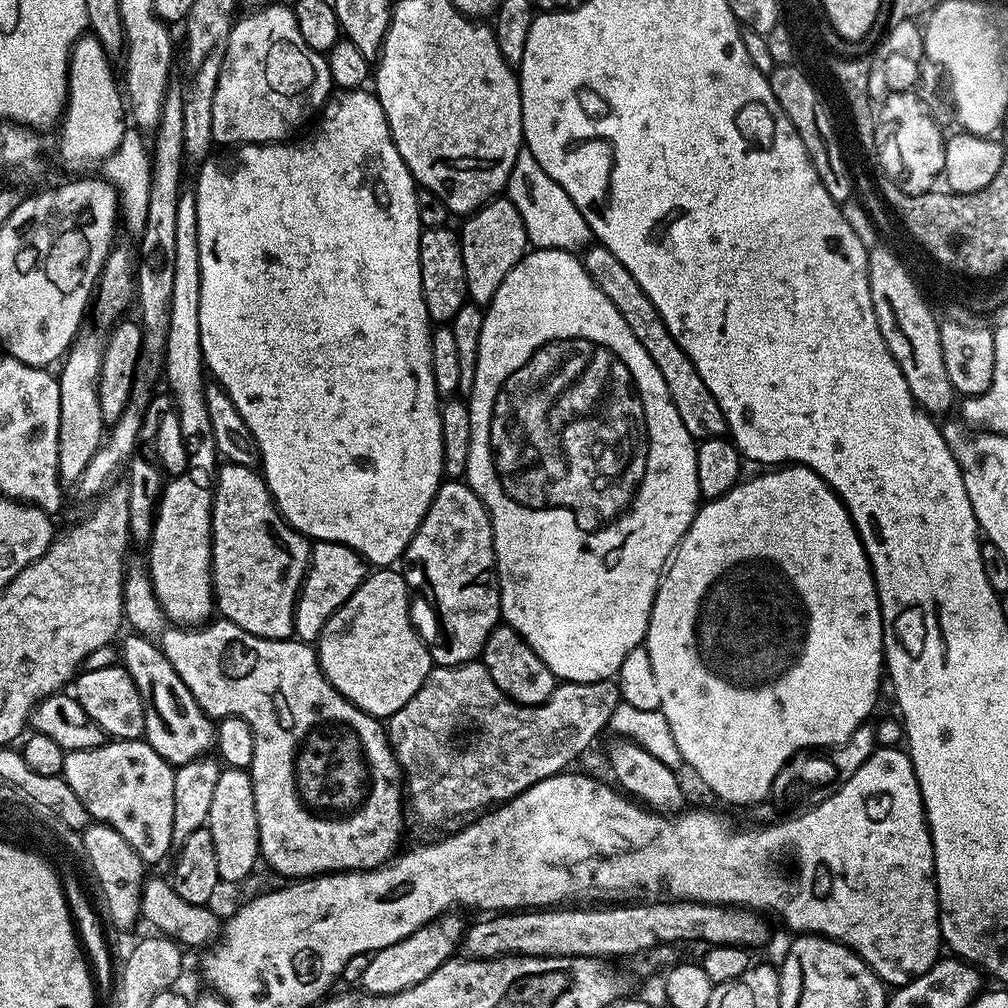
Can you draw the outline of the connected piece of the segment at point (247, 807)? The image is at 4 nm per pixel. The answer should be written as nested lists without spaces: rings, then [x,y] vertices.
[[[225,767],[221,771],[210,802],[207,828],[214,838],[214,851],[218,861],[218,874],[225,885],[244,880],[261,859],[258,834],[258,810],[254,810],[252,777],[243,768]]]

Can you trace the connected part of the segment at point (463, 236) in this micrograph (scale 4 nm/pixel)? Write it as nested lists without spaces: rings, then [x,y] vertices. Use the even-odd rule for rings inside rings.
[[[507,198],[489,200],[461,224],[464,225],[458,228],[458,235],[462,246],[462,266],[466,266],[468,300],[487,306],[494,294],[498,294],[498,286],[502,286],[506,274],[510,274],[529,251],[526,226],[522,226],[522,214],[514,210],[514,202]]]

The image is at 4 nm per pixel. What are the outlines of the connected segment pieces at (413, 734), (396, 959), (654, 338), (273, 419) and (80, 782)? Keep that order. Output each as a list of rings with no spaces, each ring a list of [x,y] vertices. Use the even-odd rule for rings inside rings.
[[[475,660],[454,667],[435,665],[406,706],[387,719],[386,731],[392,752],[406,777],[408,798],[416,798],[413,815],[424,824],[440,824],[468,812],[504,803],[538,781],[565,771],[596,736],[607,729],[621,702],[619,685],[612,680],[603,680],[594,683],[563,681],[543,704],[514,703],[495,685],[483,661]],[[468,724],[478,726],[481,736],[474,747],[460,751],[451,741],[460,728]]]
[[[445,914],[439,920],[431,920],[426,926],[414,930],[414,934],[394,942],[394,946],[386,946],[371,953],[366,974],[362,974],[359,987],[365,992],[371,992],[373,996],[385,996],[401,992],[410,986],[418,986],[422,978],[430,978],[430,974],[438,970],[438,966],[442,966],[457,955],[465,931],[466,924],[463,924],[456,914]]]
[[[599,242],[583,249],[582,259],[586,274],[590,274],[590,278],[598,286],[598,290],[602,290],[602,294],[606,294],[606,298],[610,298],[610,302],[614,302],[618,314],[622,314],[622,318],[626,318],[626,326],[630,326],[630,330],[634,330],[634,338],[638,338],[638,342],[642,342],[646,354],[650,354],[650,358],[654,358],[654,366],[658,366],[658,370],[662,370],[662,378],[670,390],[670,398],[674,398],[674,406],[677,408],[679,416],[682,417],[686,430],[690,430],[693,440],[699,442],[712,440],[715,436],[724,436],[728,432],[728,423],[722,414],[722,406],[718,406],[714,394],[710,394],[710,390],[706,390],[706,382],[702,382],[698,370],[694,370],[694,362],[690,362],[690,358],[682,350],[682,346],[678,346],[678,342],[674,342],[670,330],[666,330],[666,322],[662,322],[654,302],[650,302],[650,298],[646,298],[642,286],[638,286],[638,282],[634,282],[634,274],[630,274],[630,270],[626,270],[626,266],[622,266],[622,262],[618,262],[618,258],[614,258],[614,254],[610,254],[610,250],[603,248]]]
[[[353,88],[353,89],[351,89],[351,90],[340,90],[340,91],[337,91],[337,92],[336,92],[336,93],[335,93],[335,95],[333,95],[333,96],[332,96],[332,97],[331,97],[331,99],[329,99],[329,101],[328,101],[328,103],[327,103],[327,104],[325,104],[325,105],[324,105],[324,107],[323,107],[323,109],[322,109],[322,117],[323,117],[323,116],[324,116],[324,121],[322,121],[322,122],[321,122],[321,124],[320,124],[320,128],[316,128],[316,129],[314,129],[314,130],[313,130],[313,132],[312,132],[312,137],[310,137],[310,138],[309,138],[309,140],[296,140],[296,139],[293,139],[293,140],[292,140],[292,141],[291,141],[291,142],[277,142],[277,143],[274,143],[274,144],[242,144],[242,145],[239,145],[239,147],[237,147],[237,148],[236,148],[236,149],[235,149],[235,150],[232,150],[232,151],[229,151],[229,152],[232,152],[232,153],[230,153],[230,154],[229,154],[229,156],[216,156],[216,155],[217,155],[217,154],[212,154],[212,155],[209,155],[209,157],[208,157],[208,159],[207,159],[207,160],[205,160],[205,161],[203,161],[203,163],[201,163],[201,164],[200,164],[200,165],[199,165],[199,168],[200,168],[200,173],[198,173],[198,174],[197,174],[197,176],[196,176],[196,185],[194,185],[194,191],[195,191],[195,194],[196,194],[196,201],[197,201],[197,202],[198,202],[198,258],[199,258],[199,259],[200,259],[200,265],[201,265],[201,266],[202,266],[202,302],[198,302],[198,326],[199,326],[199,327],[200,327],[200,345],[201,345],[201,346],[202,346],[202,354],[203,354],[203,355],[204,355],[204,363],[205,363],[205,365],[206,365],[206,368],[207,368],[207,371],[208,371],[208,372],[209,372],[209,373],[210,373],[210,376],[211,376],[211,379],[212,379],[212,380],[213,380],[213,381],[215,381],[215,383],[217,383],[217,384],[220,384],[220,385],[221,385],[221,386],[223,386],[223,388],[224,388],[224,389],[225,389],[225,390],[226,390],[226,394],[230,394],[230,398],[231,398],[231,399],[232,399],[232,401],[233,401],[233,402],[234,402],[234,406],[238,406],[238,414],[242,414],[242,418],[243,418],[243,419],[244,419],[244,421],[245,421],[245,422],[246,422],[246,426],[250,426],[250,434],[254,434],[254,442],[258,442],[258,450],[259,450],[259,451],[260,451],[260,463],[259,463],[259,467],[260,467],[260,468],[261,468],[261,469],[262,469],[262,475],[263,475],[263,477],[264,477],[264,481],[265,481],[265,482],[266,482],[266,486],[267,486],[267,487],[268,487],[268,489],[269,489],[269,490],[270,490],[270,494],[271,494],[271,495],[272,495],[272,501],[273,501],[273,502],[275,502],[275,504],[276,504],[276,509],[278,509],[278,510],[279,510],[279,512],[280,512],[280,513],[281,513],[281,514],[283,514],[283,516],[284,516],[284,520],[285,520],[285,521],[286,521],[286,523],[287,523],[287,524],[288,524],[288,525],[290,525],[290,526],[291,526],[291,527],[292,527],[292,528],[293,528],[293,529],[294,529],[294,530],[295,530],[295,531],[296,531],[296,532],[300,532],[300,533],[302,533],[302,535],[303,535],[303,536],[307,536],[307,537],[308,537],[308,539],[309,539],[309,541],[312,541],[312,542],[315,542],[315,541],[317,541],[317,540],[329,540],[329,541],[330,541],[330,542],[338,542],[338,543],[339,543],[339,544],[341,544],[341,545],[342,545],[342,546],[350,546],[350,550],[354,550],[354,551],[355,551],[355,552],[356,552],[356,553],[357,553],[357,554],[359,554],[359,556],[361,556],[361,558],[363,558],[363,560],[365,560],[365,561],[366,561],[366,562],[367,562],[367,563],[368,563],[368,564],[369,564],[369,565],[372,565],[372,566],[392,566],[392,565],[395,565],[395,564],[396,564],[396,563],[397,563],[397,562],[396,562],[396,561],[395,561],[395,560],[396,560],[396,559],[397,559],[397,560],[398,560],[398,561],[399,561],[399,560],[400,560],[400,559],[401,559],[401,557],[403,557],[403,555],[404,555],[404,552],[405,552],[405,550],[406,550],[406,549],[408,549],[408,547],[409,547],[409,546],[410,546],[410,542],[411,542],[411,541],[412,541],[412,539],[413,539],[413,538],[414,538],[414,534],[415,534],[415,533],[416,533],[416,531],[417,531],[417,530],[418,530],[418,526],[419,526],[419,525],[420,525],[420,523],[421,523],[421,522],[422,522],[422,518],[423,518],[423,517],[424,517],[424,515],[425,515],[425,514],[426,514],[426,510],[430,510],[430,506],[431,506],[431,505],[432,505],[432,500],[433,500],[433,499],[434,499],[434,498],[435,498],[435,497],[436,497],[436,492],[437,492],[437,491],[438,491],[438,489],[439,489],[439,488],[440,488],[440,485],[441,485],[441,483],[442,483],[442,481],[443,481],[443,480],[444,480],[444,479],[445,479],[445,474],[444,474],[444,459],[443,459],[443,458],[442,458],[442,418],[441,418],[441,417],[440,417],[440,409],[441,409],[441,407],[442,407],[442,398],[441,398],[441,396],[439,396],[439,395],[438,395],[438,394],[437,394],[437,393],[436,393],[436,383],[435,383],[435,382],[434,382],[434,366],[433,366],[433,365],[432,365],[432,363],[431,363],[431,362],[430,362],[430,342],[431,342],[431,341],[432,341],[432,329],[433,329],[433,327],[434,327],[434,324],[433,324],[433,321],[431,321],[431,320],[429,320],[429,319],[428,319],[428,311],[427,311],[427,310],[426,310],[426,302],[425,302],[425,301],[424,301],[424,299],[423,299],[423,298],[422,298],[422,270],[421,270],[421,269],[420,269],[420,234],[421,234],[421,231],[422,231],[422,227],[421,227],[421,224],[420,224],[420,220],[419,220],[419,216],[418,216],[418,202],[417,202],[417,201],[416,201],[416,196],[417,196],[417,191],[418,191],[418,185],[417,185],[417,183],[416,183],[416,181],[415,181],[415,180],[413,180],[413,178],[412,178],[412,175],[411,175],[411,174],[410,174],[410,170],[409,170],[409,169],[408,169],[408,167],[407,167],[407,166],[406,166],[406,162],[402,162],[402,154],[398,154],[398,146],[394,146],[394,138],[393,138],[393,137],[392,137],[392,135],[391,135],[391,134],[390,134],[390,126],[389,126],[389,125],[388,125],[388,123],[387,123],[387,122],[386,122],[386,114],[382,114],[382,106],[381,106],[381,105],[380,105],[380,103],[379,103],[379,102],[378,102],[378,98],[377,98],[377,97],[376,97],[376,96],[375,96],[375,94],[373,94],[373,93],[372,93],[372,92],[371,92],[371,91],[368,91],[368,90],[365,90],[365,89],[364,89],[364,88]]]
[[[109,739],[102,746],[90,750],[74,750],[64,754],[65,782],[78,794],[78,802],[86,806],[89,817],[93,821],[110,824],[130,846],[140,855],[145,865],[156,864],[168,851],[173,851],[172,835],[174,834],[174,774],[176,768],[154,750],[147,740],[118,740]]]

